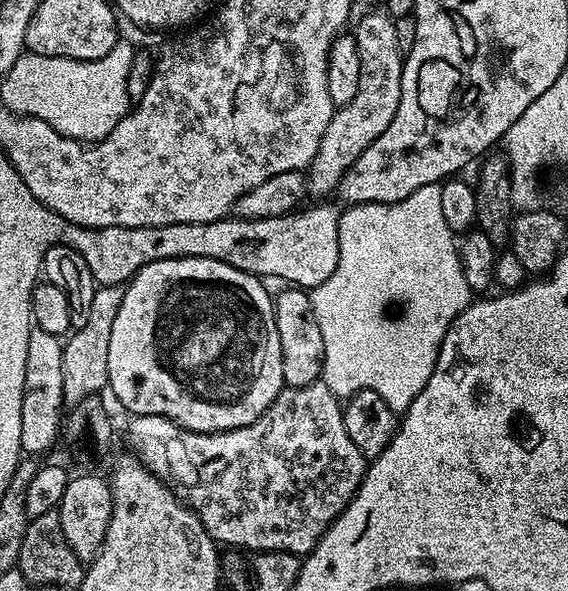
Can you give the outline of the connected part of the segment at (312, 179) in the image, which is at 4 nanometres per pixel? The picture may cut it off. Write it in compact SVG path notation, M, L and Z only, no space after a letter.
M384 10L372 12L369 16L364 16L356 24L354 30L357 52L361 56L361 77L358 79L358 92L351 98L350 102L337 107L330 118L330 126L326 126L326 134L322 134L322 142L318 146L318 154L306 169L306 179L308 181L309 193L316 198L328 198L340 187L340 180L352 164L394 122L394 114L398 110L398 102L402 94L402 70L404 69L405 53L400 50L398 35L395 29L395 19Z

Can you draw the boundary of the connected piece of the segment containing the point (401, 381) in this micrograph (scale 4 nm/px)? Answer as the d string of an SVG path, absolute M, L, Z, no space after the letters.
M440 184L422 186L410 194L410 198L402 198L393 204L353 204L345 207L340 214L338 222L338 266L326 282L322 282L317 288L311 289L312 305L314 306L314 318L318 318L318 327L322 329L322 346L324 347L324 375L322 382L334 393L337 398L353 396L361 390L374 390L379 394L382 402L390 406L390 410L397 414L403 414L422 394L422 386L430 382L430 374L434 374L434 366L438 362L438 354L442 342L446 338L446 330L472 303L473 293L466 290L464 283L464 271L460 265L457 237L448 228L446 214L442 214L442 194Z

